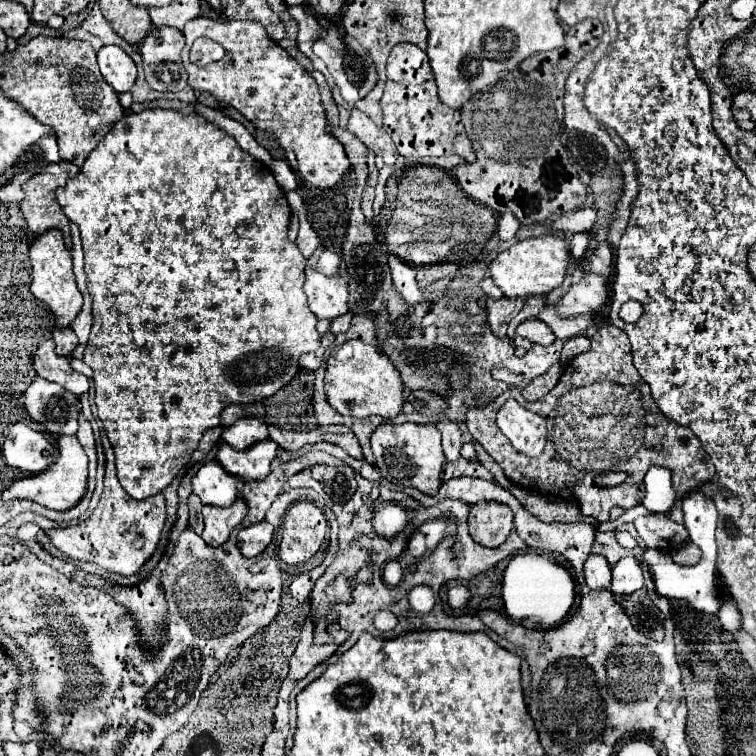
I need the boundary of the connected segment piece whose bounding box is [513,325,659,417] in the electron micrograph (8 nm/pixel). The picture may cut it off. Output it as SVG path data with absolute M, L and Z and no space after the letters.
M605 325L601 327L593 337L591 337L591 347L585 353L579 353L573 359L573 365L565 367L559 383L555 389L551 389L543 399L535 401L535 403L527 403L519 391L513 389L513 399L523 405L529 411L535 411L543 417L551 415L551 411L555 411L555 403L559 403L559 395L567 395L567 391L575 391L575 387L587 387L587 383L631 383L631 387L639 387L639 391L643 391L643 407L651 407L651 411L659 411L657 403L651 397L649 385L639 377L637 369L633 367L633 357L631 357L631 345L629 339L625 335L625 331L621 331L615 325Z

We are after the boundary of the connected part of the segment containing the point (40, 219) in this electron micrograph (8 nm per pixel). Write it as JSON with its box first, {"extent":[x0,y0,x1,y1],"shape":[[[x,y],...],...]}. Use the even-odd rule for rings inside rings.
{"extent":[21,161,79,249],"shape":[[[61,161],[61,163],[55,163],[55,165],[47,165],[43,167],[43,171],[35,177],[31,177],[29,181],[23,183],[23,191],[25,191],[25,199],[21,203],[21,211],[27,219],[27,225],[29,225],[29,231],[33,235],[41,235],[45,233],[47,229],[61,229],[63,231],[63,237],[65,237],[65,245],[67,249],[73,247],[71,243],[71,231],[69,231],[69,219],[65,217],[65,213],[61,211],[61,205],[57,203],[55,199],[55,189],[65,183],[67,179],[75,177],[79,173],[79,167],[77,165],[69,165],[67,161]]]}

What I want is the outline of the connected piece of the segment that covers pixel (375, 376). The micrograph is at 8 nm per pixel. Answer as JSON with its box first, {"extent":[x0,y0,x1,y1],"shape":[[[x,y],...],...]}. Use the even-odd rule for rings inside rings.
{"extent":[325,341,405,419],"shape":[[[349,341],[349,345],[353,349],[351,357],[341,361],[337,357],[337,351],[333,351],[331,357],[327,359],[327,371],[325,371],[327,401],[341,415],[351,415],[357,419],[371,415],[381,415],[383,419],[397,417],[405,403],[405,395],[403,395],[405,385],[399,379],[397,369],[377,347],[359,341]]]}

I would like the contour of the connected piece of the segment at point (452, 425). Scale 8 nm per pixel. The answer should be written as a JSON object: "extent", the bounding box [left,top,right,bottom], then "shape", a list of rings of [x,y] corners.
{"extent":[435,419,461,461],"shape":[[[441,419],[435,423],[435,427],[441,431],[443,435],[443,451],[447,461],[457,461],[459,459],[459,451],[461,451],[461,429],[455,421],[451,419]]]}

